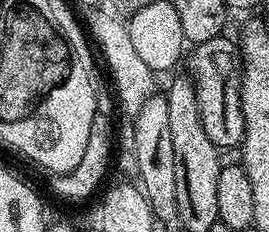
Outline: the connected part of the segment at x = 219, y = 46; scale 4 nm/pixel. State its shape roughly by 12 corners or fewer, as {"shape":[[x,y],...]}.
{"shape":[[228,35],[187,58],[210,143],[244,139],[242,61]]}

